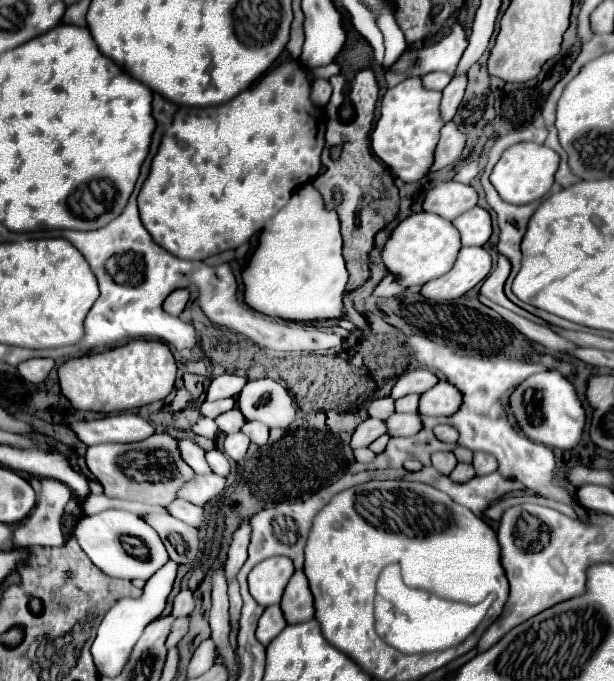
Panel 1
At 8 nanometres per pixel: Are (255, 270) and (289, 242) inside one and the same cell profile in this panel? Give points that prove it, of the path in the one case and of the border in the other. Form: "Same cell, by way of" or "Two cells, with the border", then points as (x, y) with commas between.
Same cell, by way of (273, 258)

